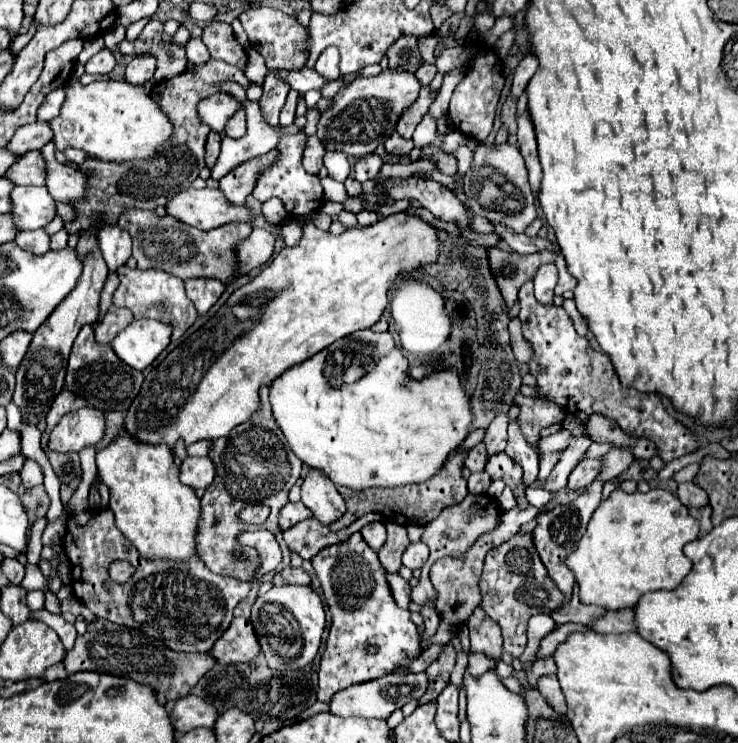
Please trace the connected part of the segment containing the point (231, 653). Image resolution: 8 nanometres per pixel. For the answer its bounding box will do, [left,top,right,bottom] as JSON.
[211,618,261,664]

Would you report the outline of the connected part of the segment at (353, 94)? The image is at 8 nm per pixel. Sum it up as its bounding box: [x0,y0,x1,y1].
[317,68,421,156]

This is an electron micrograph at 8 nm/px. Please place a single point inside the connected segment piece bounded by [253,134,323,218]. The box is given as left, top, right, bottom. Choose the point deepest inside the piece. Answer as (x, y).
(301, 193)

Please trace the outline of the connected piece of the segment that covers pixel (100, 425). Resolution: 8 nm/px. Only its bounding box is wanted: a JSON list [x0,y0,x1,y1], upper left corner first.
[49,408,105,452]

